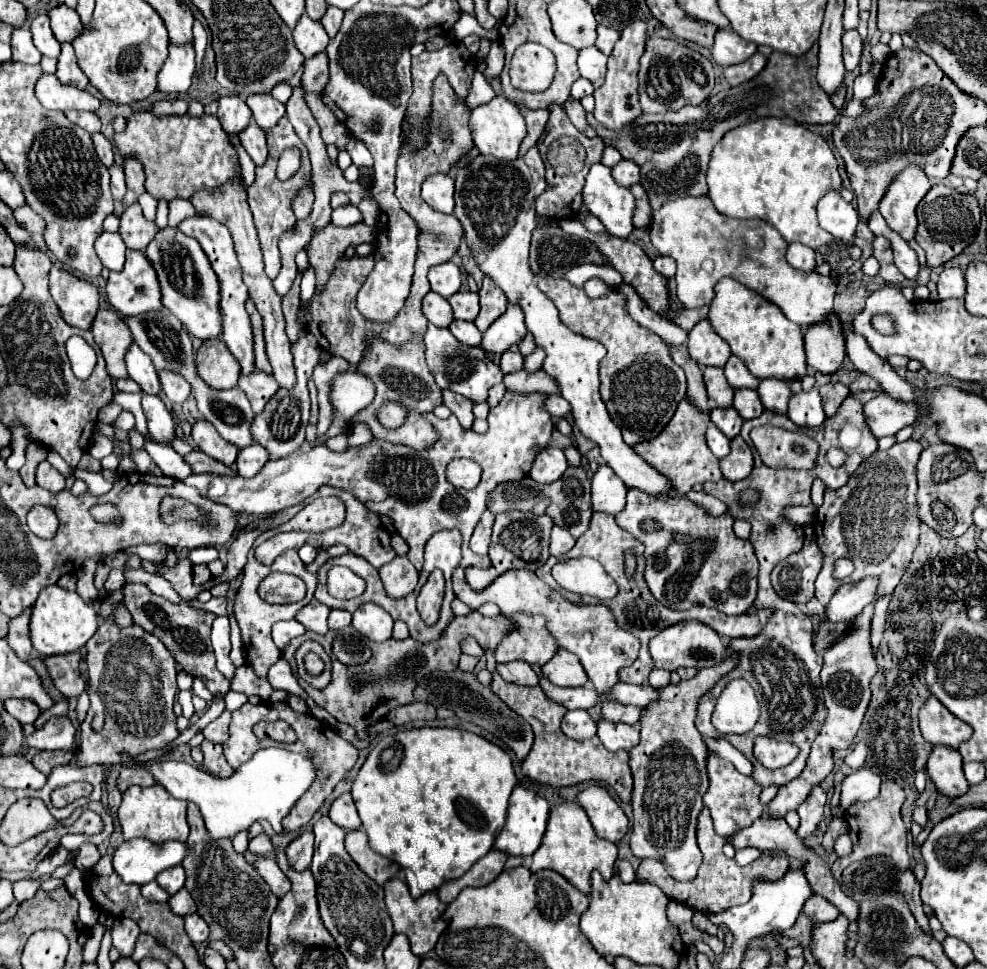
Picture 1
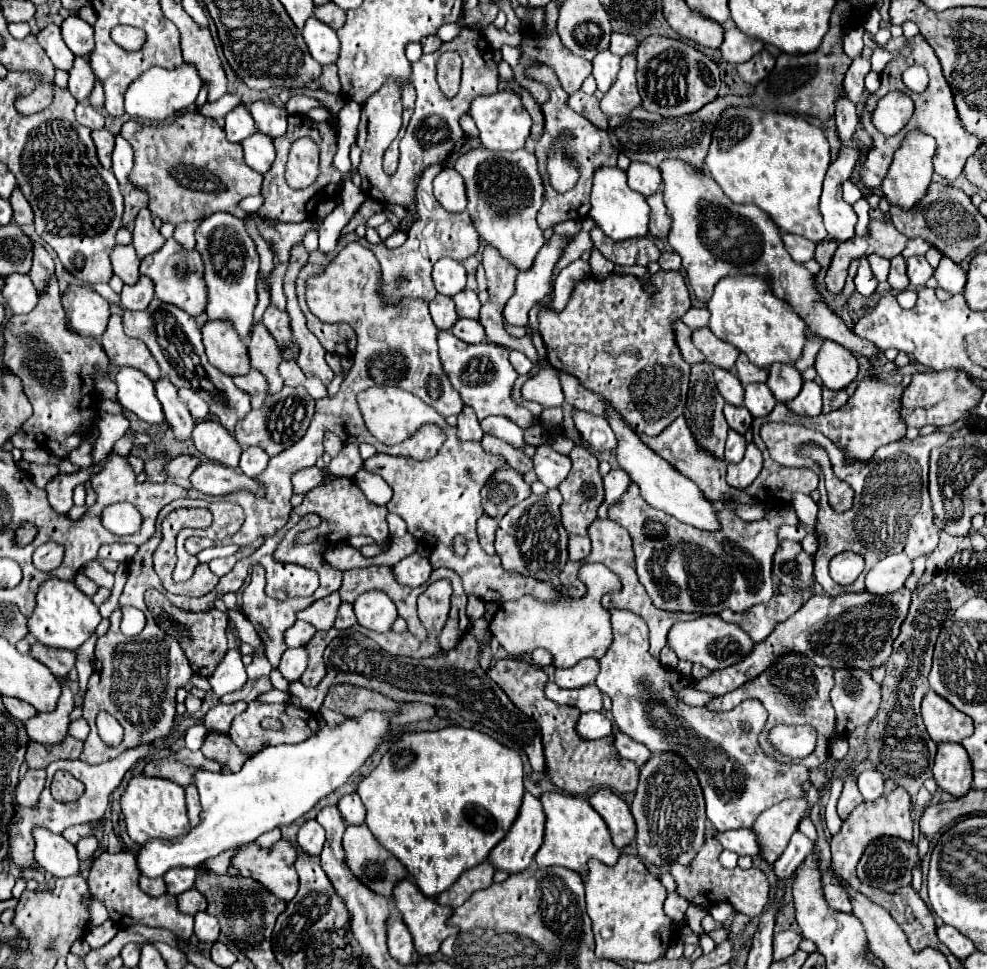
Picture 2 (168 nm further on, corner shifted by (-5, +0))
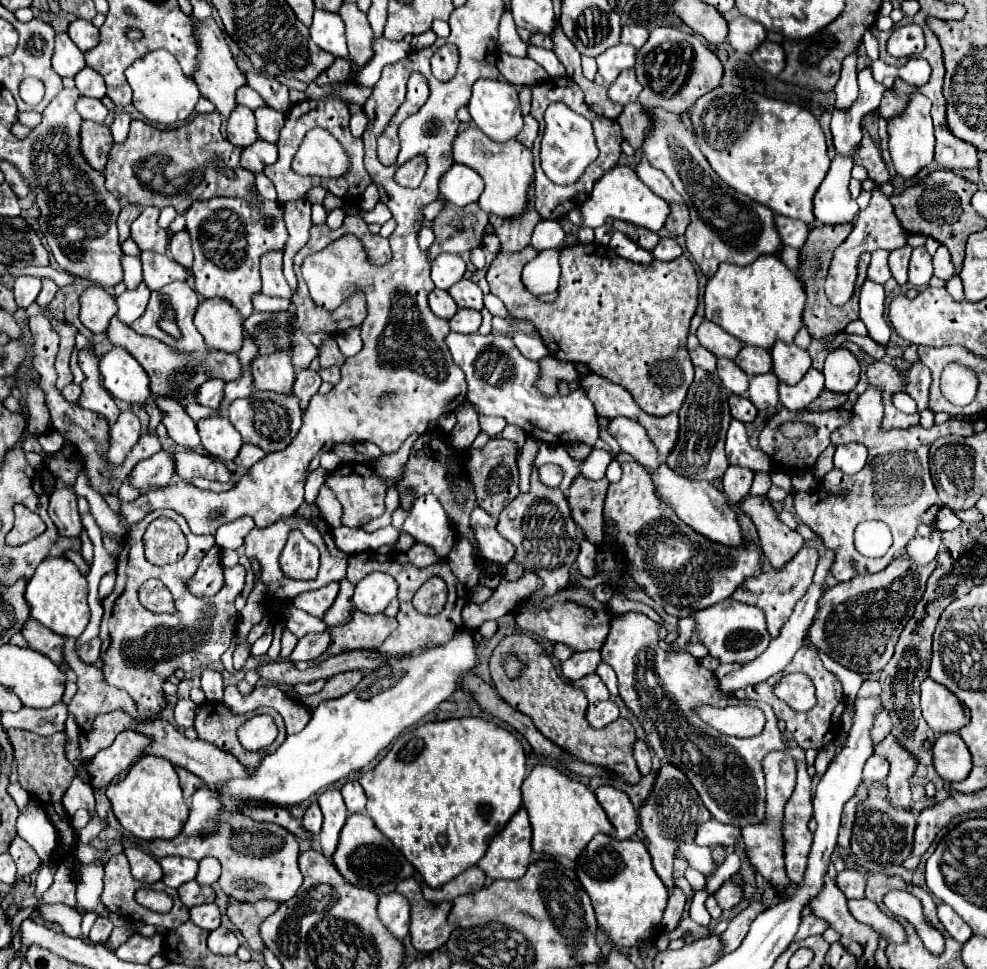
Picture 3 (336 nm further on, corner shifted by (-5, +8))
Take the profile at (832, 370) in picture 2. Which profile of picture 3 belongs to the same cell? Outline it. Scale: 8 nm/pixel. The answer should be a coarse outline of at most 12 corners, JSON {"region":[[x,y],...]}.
{"region":[[847,348],[825,358],[825,388],[849,394],[859,362]]}

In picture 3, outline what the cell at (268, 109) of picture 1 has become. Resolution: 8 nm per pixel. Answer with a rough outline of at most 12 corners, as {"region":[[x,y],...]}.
{"region":[[261,106],[255,110],[259,138],[277,142],[285,116]]}

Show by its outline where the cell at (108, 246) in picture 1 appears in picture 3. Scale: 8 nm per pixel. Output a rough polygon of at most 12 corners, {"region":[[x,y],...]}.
{"region":[[139,256],[121,258],[125,286],[133,290],[141,278]]}

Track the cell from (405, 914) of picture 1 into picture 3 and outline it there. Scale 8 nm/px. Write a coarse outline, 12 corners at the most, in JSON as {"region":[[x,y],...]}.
{"region":[[415,878],[397,884],[411,904],[411,944],[441,948],[455,925],[449,902],[427,902]]}

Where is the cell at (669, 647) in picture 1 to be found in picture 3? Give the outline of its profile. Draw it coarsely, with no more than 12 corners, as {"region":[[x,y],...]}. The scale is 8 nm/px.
{"region":[[735,600],[697,610],[697,642],[751,662],[771,640],[761,610]]}

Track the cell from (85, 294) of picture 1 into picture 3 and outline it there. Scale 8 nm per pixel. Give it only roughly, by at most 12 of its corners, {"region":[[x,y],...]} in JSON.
{"region":[[101,286],[79,298],[79,320],[93,334],[105,332],[117,312],[115,298]]}

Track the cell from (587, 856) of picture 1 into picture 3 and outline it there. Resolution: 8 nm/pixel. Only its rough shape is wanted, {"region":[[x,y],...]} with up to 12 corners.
{"region":[[553,766],[523,782],[533,852],[575,862],[613,826],[595,794]]}

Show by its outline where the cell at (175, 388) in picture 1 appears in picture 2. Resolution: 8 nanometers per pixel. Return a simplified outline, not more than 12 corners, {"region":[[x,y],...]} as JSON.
{"region":[[189,388],[179,390],[179,398],[187,404],[195,420],[209,414],[209,404]]}

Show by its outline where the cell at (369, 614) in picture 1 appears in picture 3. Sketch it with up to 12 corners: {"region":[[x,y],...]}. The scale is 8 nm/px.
{"region":[[373,572],[355,586],[353,604],[381,614],[397,598],[397,582]]}

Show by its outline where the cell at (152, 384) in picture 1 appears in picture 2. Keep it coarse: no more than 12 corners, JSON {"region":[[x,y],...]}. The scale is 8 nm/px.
{"region":[[155,382],[165,422],[179,442],[191,438],[195,420],[179,400],[177,388]]}

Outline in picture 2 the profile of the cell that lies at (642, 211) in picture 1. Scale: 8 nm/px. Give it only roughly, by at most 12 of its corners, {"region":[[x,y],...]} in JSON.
{"region":[[663,194],[647,198],[651,206],[649,234],[667,238],[671,218]]}

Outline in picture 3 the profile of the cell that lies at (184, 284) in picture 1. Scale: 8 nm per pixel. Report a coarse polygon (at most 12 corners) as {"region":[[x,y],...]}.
{"region":[[141,252],[143,280],[159,290],[191,274],[167,254]]}

